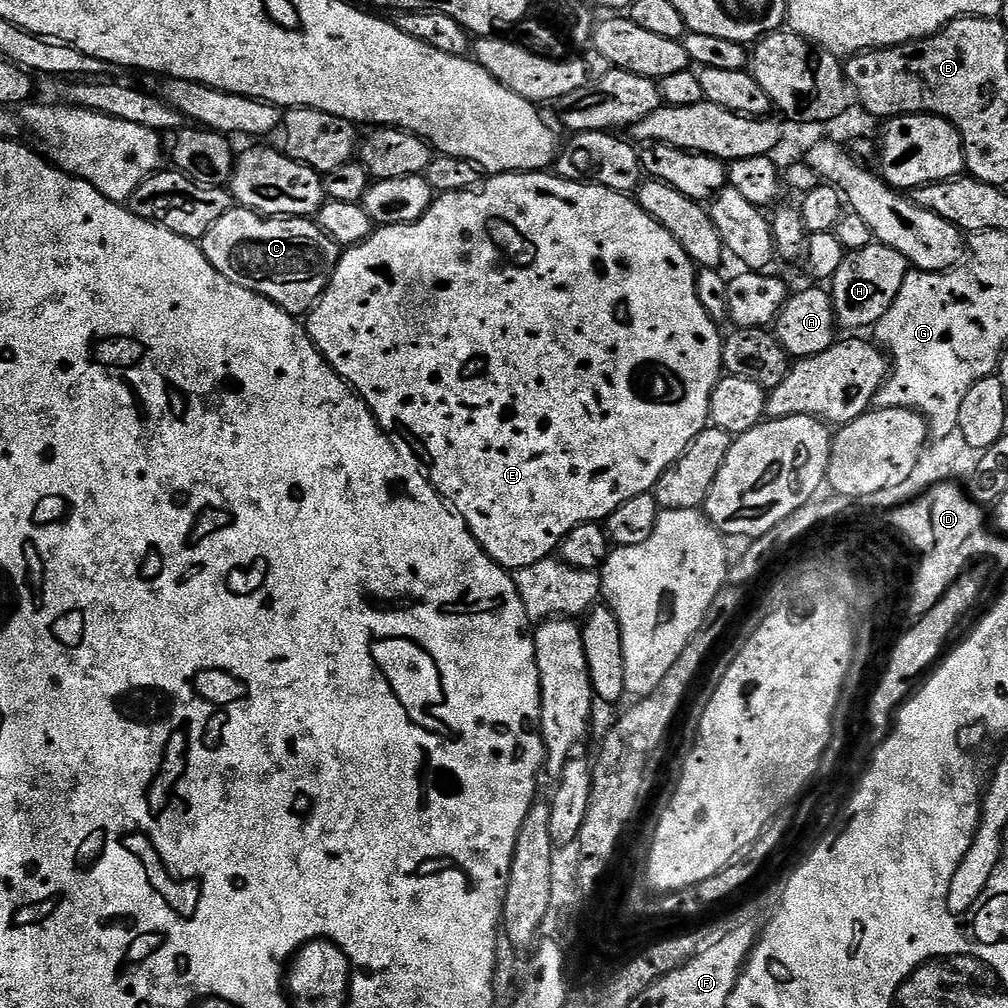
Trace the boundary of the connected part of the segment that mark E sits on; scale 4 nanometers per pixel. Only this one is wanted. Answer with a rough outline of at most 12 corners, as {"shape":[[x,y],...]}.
{"shape":[[544,170],[347,249],[306,320],[484,553],[709,427],[698,268]]}

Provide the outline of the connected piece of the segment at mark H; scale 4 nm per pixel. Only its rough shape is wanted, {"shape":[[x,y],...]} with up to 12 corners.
{"shape":[[873,242],[830,281],[841,329],[871,329],[910,265]]}

